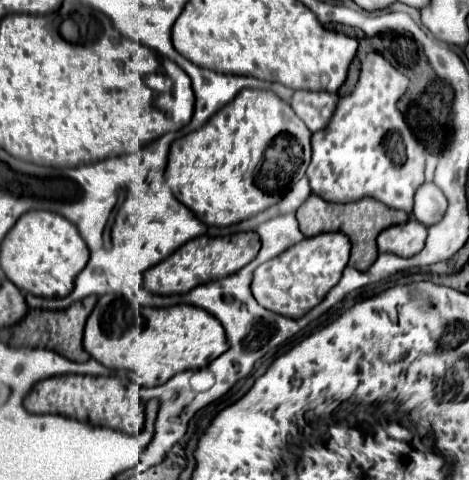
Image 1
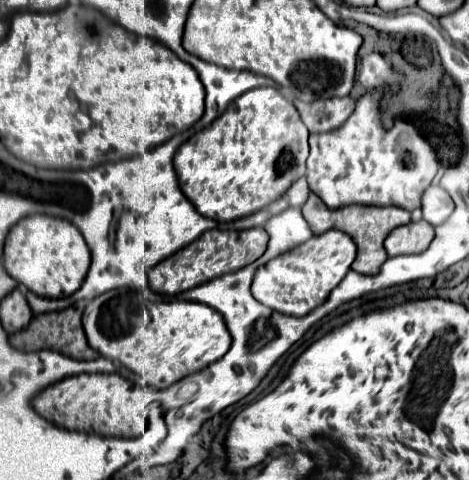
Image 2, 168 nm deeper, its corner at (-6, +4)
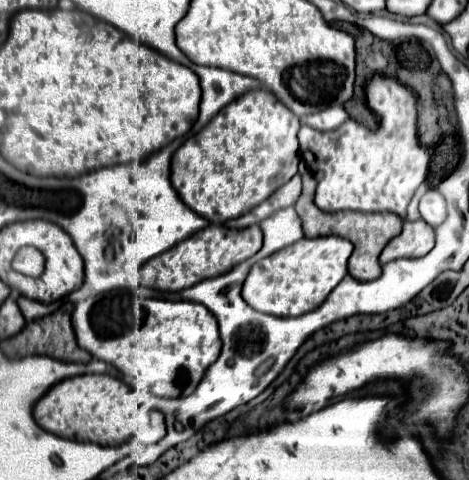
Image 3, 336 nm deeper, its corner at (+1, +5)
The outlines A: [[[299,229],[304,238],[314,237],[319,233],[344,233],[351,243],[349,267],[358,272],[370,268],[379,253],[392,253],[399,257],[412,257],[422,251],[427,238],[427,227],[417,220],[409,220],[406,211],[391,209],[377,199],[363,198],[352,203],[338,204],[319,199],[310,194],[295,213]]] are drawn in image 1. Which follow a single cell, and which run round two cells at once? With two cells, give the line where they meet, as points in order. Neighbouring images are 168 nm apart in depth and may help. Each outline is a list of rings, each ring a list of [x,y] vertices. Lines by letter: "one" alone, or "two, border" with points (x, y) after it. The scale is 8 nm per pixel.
A: two, border (408, 220), (387, 226), (377, 235), (376, 247), (379, 252)

